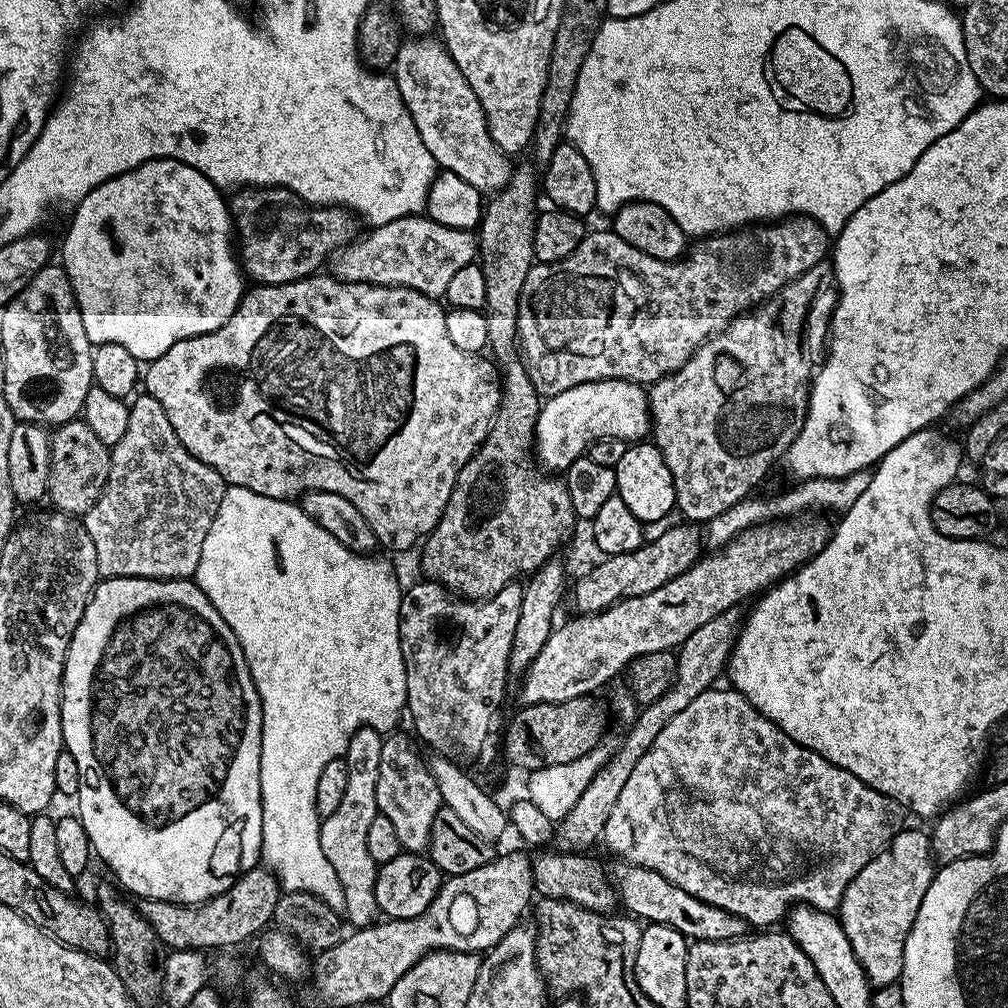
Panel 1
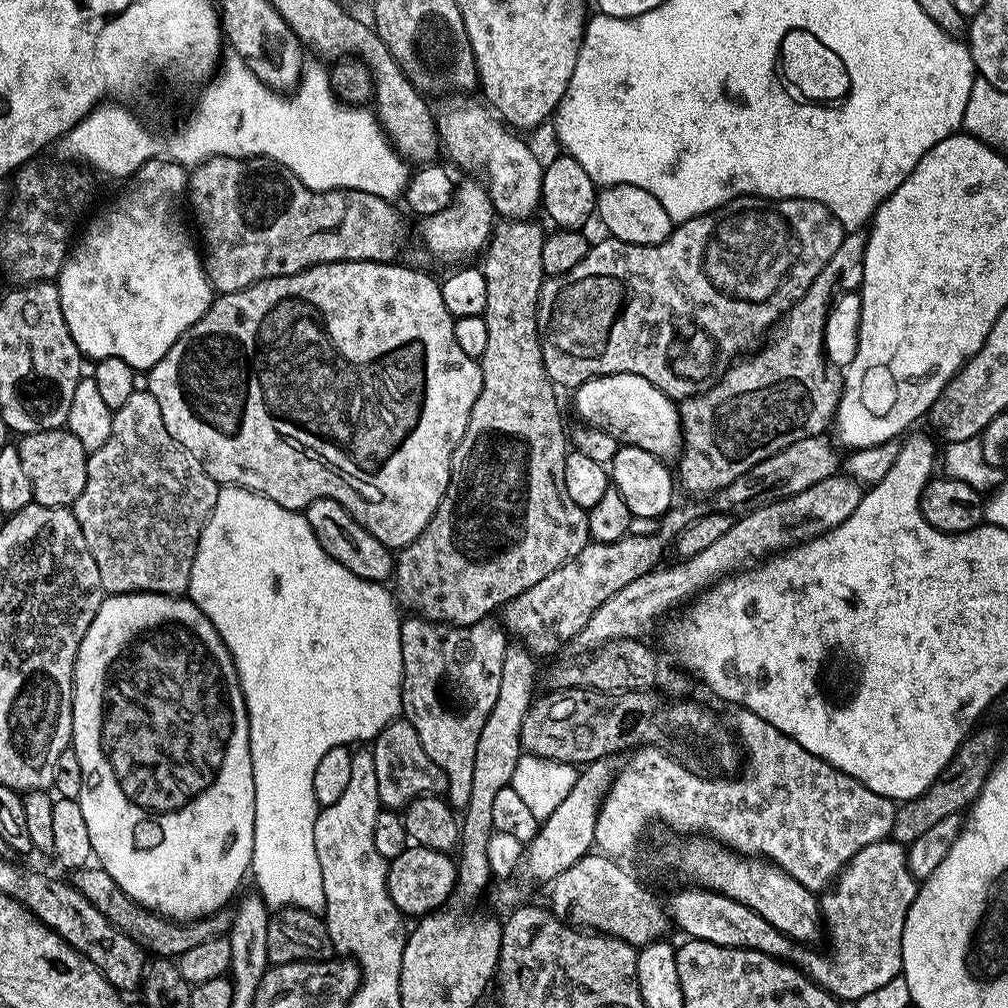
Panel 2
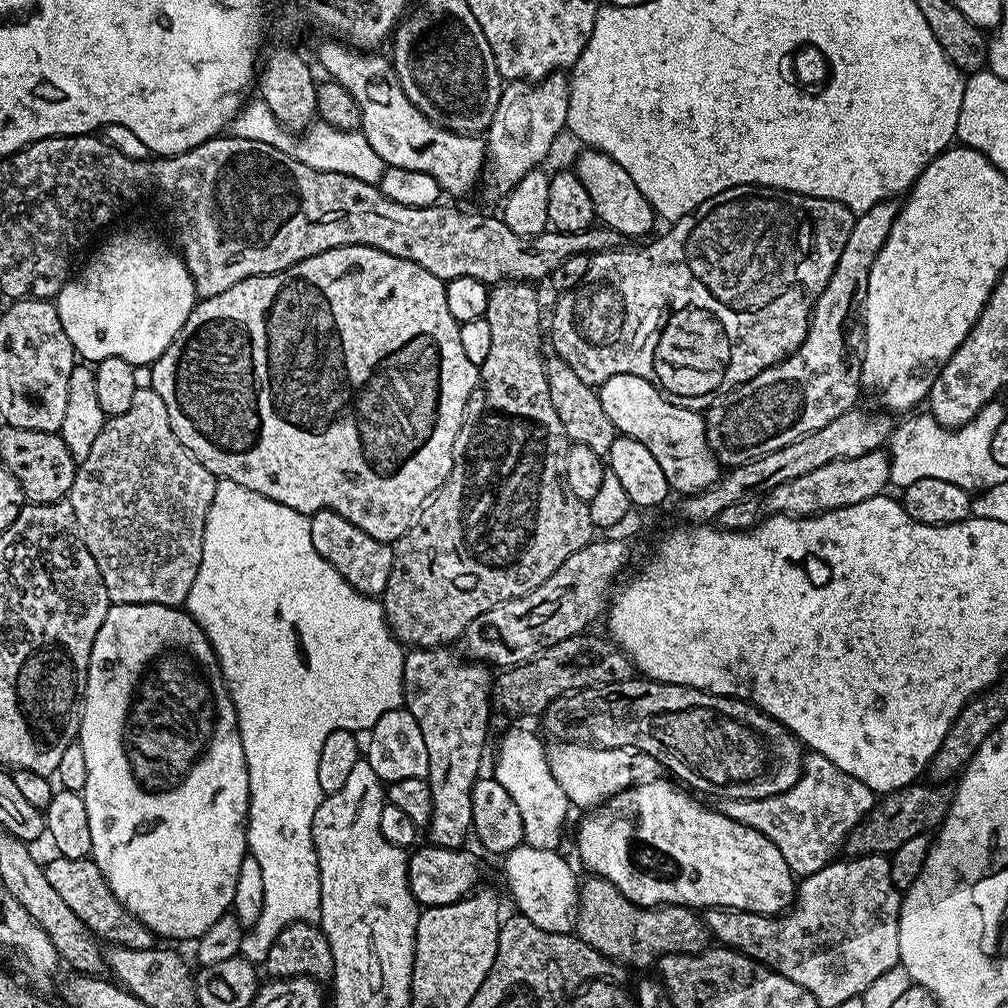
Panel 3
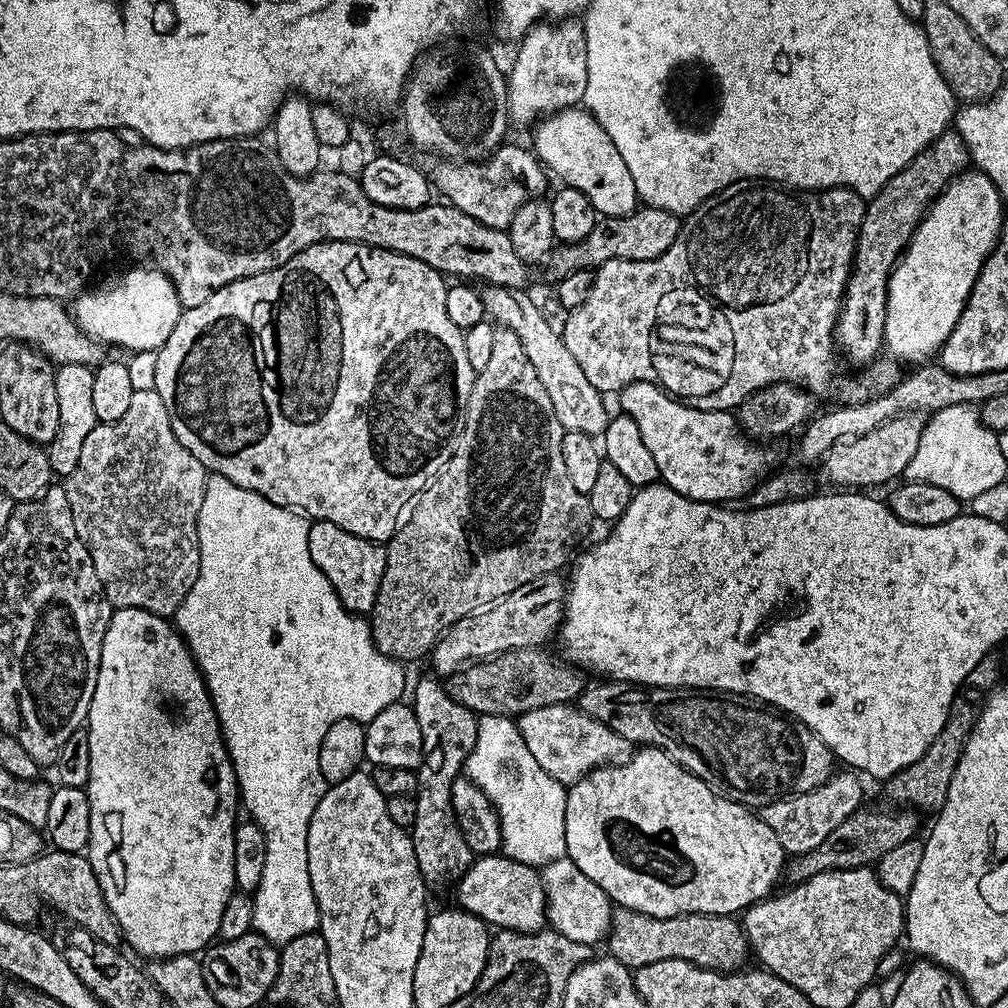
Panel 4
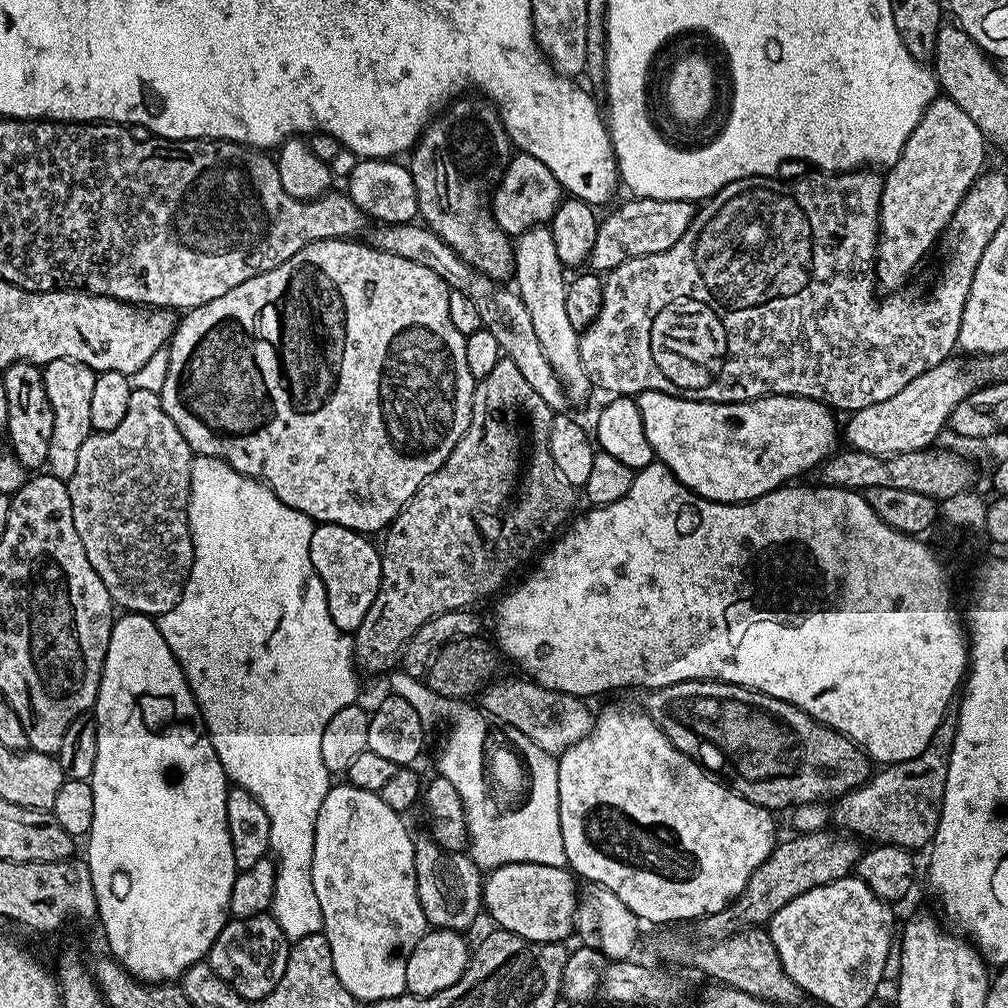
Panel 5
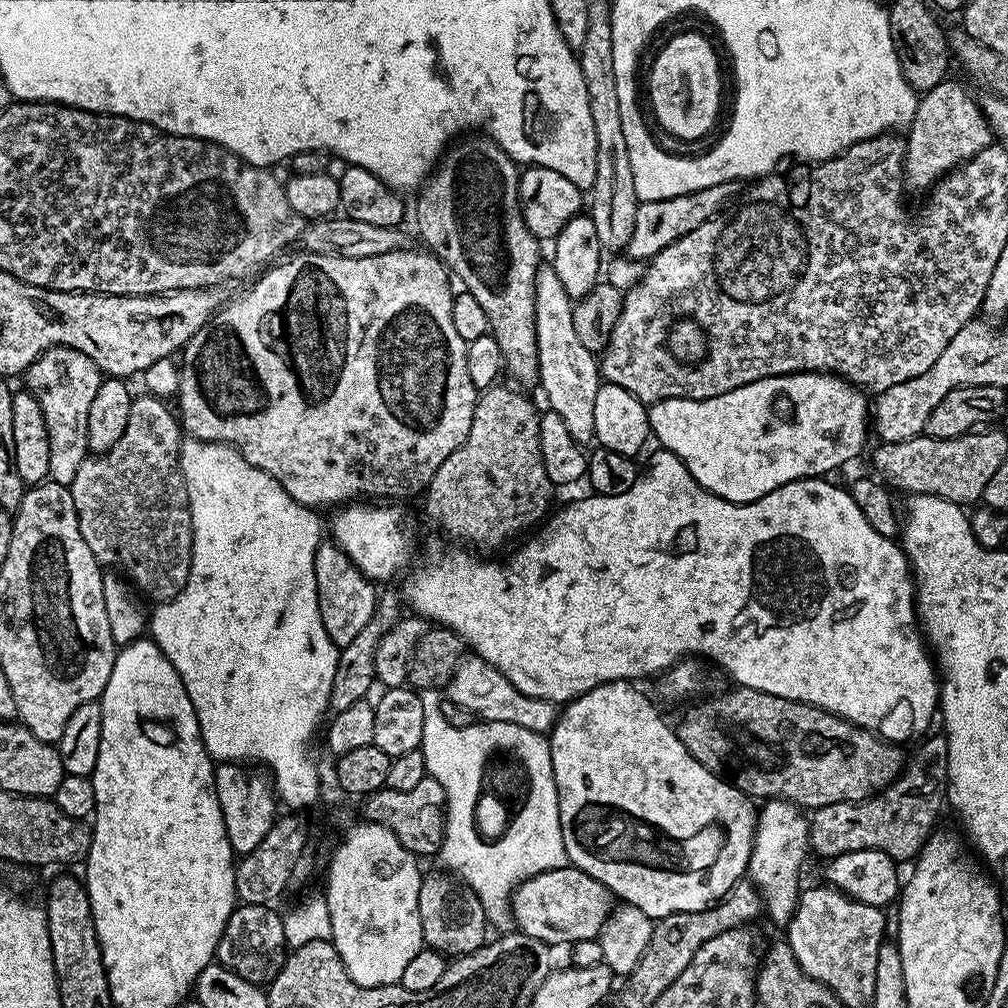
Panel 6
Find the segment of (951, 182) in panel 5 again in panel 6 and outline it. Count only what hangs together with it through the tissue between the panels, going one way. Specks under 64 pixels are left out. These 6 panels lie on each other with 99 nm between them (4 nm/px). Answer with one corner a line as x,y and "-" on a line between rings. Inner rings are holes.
945,78
916,101
916,113
907,125
904,147
904,182
909,189
935,188
949,172
993,143
992,128
984,117
979,99
952,79

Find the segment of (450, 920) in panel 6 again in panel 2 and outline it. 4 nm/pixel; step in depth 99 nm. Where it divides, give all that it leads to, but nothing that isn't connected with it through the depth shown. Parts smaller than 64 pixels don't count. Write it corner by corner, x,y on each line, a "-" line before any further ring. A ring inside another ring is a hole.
412,614
400,622
404,663
402,716
410,722
410,726
414,726
414,730
418,730
418,738
422,738
422,750
430,754
434,766
446,774
446,799
456,810
467,808
470,802
478,734
482,734
482,726
486,726
486,718
490,718
490,710
494,710
494,698
498,698
498,686
502,683
502,658
506,658
510,640
505,629
498,624
496,628
494,621
485,618
476,624
453,626

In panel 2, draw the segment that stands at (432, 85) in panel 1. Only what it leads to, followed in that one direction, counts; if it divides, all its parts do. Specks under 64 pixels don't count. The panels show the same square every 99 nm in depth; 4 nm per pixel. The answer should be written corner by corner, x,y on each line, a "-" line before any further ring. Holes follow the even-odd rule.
444,98
440,105
435,105
436,132
440,135
443,155
448,155
456,164
488,164
486,187
495,215
510,220
527,220
535,208
537,211
541,207
544,164
532,153
526,141
511,136
516,134
509,131
487,103
468,99
472,98

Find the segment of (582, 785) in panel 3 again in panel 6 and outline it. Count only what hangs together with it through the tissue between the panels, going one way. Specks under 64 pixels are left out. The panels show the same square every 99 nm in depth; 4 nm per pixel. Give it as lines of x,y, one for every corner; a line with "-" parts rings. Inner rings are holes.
475,654
465,655
458,662
446,689
447,699
481,721
514,722
517,729
534,730
538,734
551,731
558,715
557,707
544,699
532,699
518,690
490,662

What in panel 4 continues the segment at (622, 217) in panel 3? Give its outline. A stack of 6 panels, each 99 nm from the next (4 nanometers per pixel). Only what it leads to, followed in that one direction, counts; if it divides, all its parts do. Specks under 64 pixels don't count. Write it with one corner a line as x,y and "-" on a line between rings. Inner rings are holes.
583,107
553,112
552,115
543,117
535,125
534,131
536,159
555,179
557,176
567,187
582,190
582,194
590,198
594,210
601,217
625,216
636,211
638,197
634,178
630,178
626,162
622,162
618,146
610,142
610,134
606,134
606,130
602,130
598,121

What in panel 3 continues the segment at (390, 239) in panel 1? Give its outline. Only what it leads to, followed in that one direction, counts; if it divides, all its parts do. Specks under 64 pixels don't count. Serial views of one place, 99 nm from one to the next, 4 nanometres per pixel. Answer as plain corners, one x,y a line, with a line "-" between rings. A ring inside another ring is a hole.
553,74
539,82
508,82
501,87
498,110
494,110
494,122
490,122
486,133
490,191
507,194
525,172
543,165
540,163
547,158
556,135
563,133
568,123
569,89
569,77
564,74

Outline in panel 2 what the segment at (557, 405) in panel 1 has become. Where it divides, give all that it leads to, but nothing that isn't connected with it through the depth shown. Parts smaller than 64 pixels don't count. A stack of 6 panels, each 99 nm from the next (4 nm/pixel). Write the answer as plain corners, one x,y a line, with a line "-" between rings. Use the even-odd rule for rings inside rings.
629,372
593,376
575,388
574,396
576,412
587,427
609,432
621,445
641,448
665,462
679,457
684,447
684,434
680,431
677,401
658,390
658,386
646,382
646,378

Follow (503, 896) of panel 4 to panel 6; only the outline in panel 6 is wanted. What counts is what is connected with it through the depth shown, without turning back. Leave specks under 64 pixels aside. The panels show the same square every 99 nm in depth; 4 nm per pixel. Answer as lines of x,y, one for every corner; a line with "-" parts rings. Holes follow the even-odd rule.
561,866
554,870
546,870
537,876
531,876
523,880
512,893
510,901
510,916
516,919
515,927
524,935
540,940
542,943
555,946
563,940
568,940
569,945
574,945
580,940
595,940
599,937
600,931
604,929
614,912
614,897
611,890
598,878
590,878
580,868

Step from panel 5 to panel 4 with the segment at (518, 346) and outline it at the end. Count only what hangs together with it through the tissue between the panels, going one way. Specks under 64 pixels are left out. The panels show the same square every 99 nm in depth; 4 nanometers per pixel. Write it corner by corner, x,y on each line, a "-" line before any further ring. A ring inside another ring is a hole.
484,284
479,289
484,303
484,311
489,321
499,327
509,328
518,336
522,350
526,350
526,358
530,358
530,366
534,366
534,374
538,382
542,382
542,390
546,390
548,404
561,429
569,432
581,432
593,438
603,437
610,419
610,411
604,405
605,397
594,386
590,386
590,378
582,374
582,366
566,350
566,342
559,331
552,329
544,312
531,300
527,291
518,288
503,288
497,284

